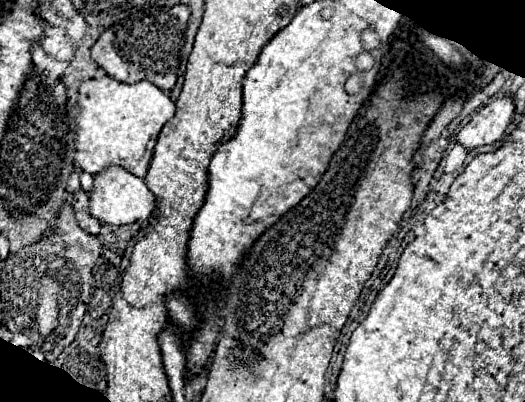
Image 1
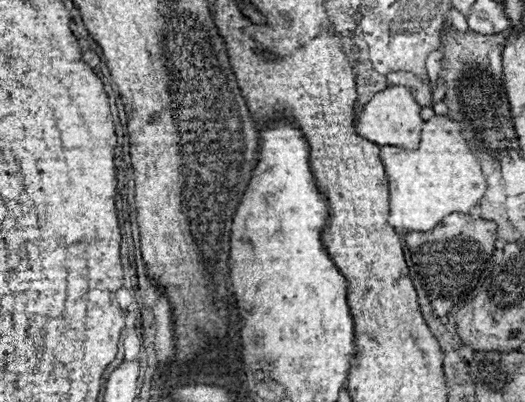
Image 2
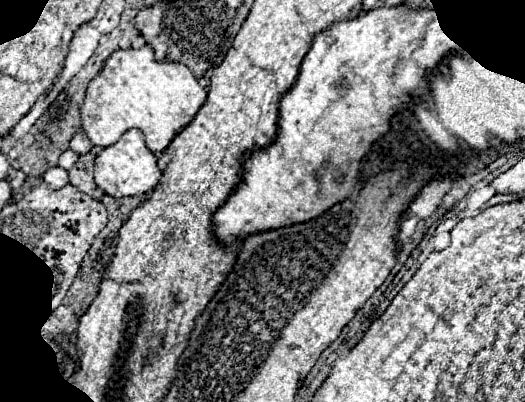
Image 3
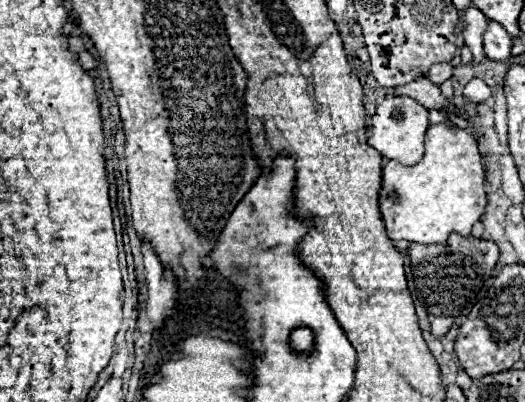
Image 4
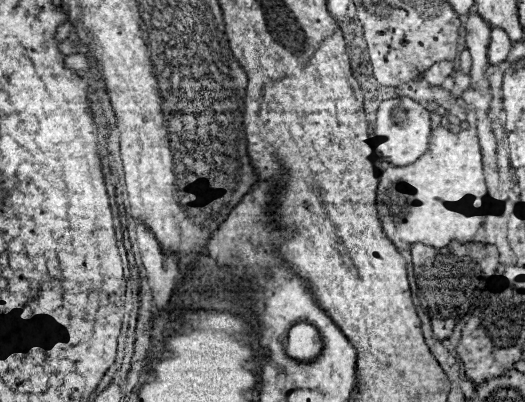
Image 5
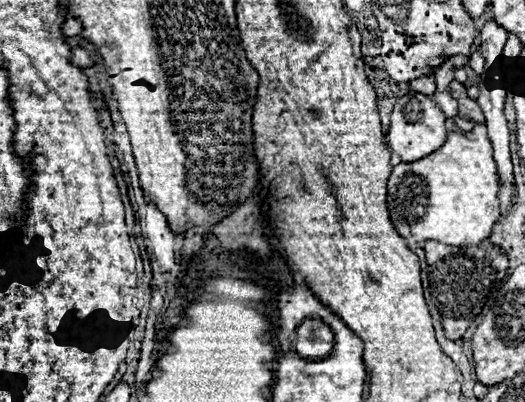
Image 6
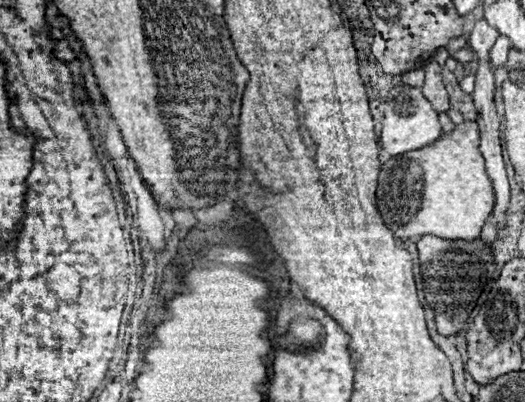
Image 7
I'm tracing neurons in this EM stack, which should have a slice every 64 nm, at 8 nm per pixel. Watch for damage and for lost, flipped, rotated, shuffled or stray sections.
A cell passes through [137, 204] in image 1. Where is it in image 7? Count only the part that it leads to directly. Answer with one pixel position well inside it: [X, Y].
[411, 123]

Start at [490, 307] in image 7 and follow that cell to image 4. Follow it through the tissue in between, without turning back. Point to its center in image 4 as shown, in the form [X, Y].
[489, 343]

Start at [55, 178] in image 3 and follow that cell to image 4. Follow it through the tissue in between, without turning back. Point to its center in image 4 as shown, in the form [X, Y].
[441, 72]

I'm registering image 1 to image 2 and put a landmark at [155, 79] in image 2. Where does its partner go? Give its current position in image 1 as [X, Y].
[288, 359]

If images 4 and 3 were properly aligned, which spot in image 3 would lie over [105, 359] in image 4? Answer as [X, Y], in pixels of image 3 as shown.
[495, 206]

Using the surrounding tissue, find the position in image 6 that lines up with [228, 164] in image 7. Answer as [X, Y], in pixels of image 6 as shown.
[237, 171]

